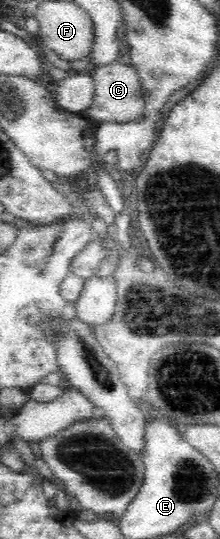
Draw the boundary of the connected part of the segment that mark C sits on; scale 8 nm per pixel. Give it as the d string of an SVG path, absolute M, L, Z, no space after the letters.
M114 63L108 67L100 67L93 74L95 94L93 103L80 109L86 120L107 123L128 123L140 118L144 113L145 97L138 71L129 64Z

